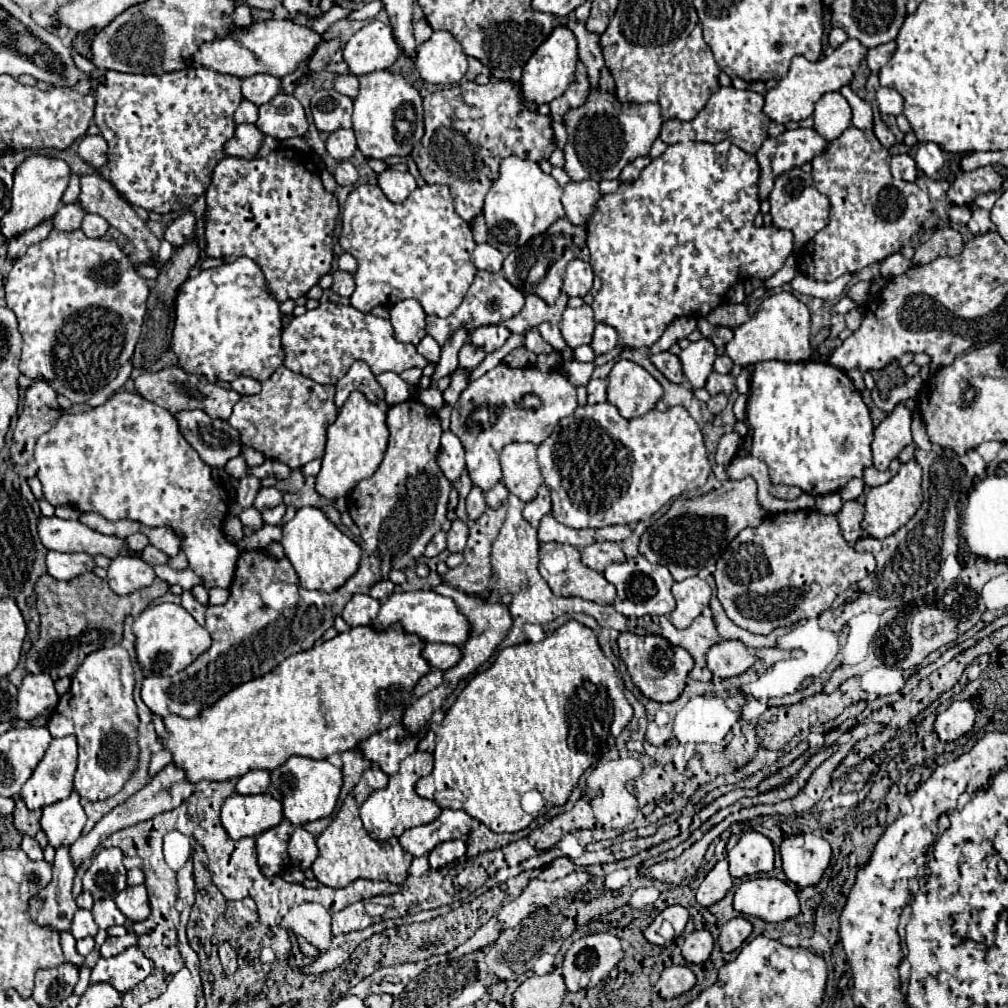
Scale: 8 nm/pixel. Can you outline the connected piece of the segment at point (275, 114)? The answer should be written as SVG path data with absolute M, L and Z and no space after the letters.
M278 93L270 103L260 105L256 127L274 139L288 139L302 137L308 131L308 121L294 95Z

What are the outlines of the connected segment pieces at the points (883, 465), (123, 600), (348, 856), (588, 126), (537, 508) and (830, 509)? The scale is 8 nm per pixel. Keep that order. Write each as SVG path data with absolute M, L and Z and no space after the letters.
M896 405L896 409L874 429L872 457L878 471L886 471L890 461L896 459L898 453L912 443L910 417L912 413L904 405Z
M84 573L70 581L58 581L52 575L42 575L36 583L38 613L40 613L40 637L26 653L26 669L32 675L48 673L54 681L72 677L80 667L86 653L102 647L114 647L122 641L122 627L126 615L138 617L156 597L168 591L168 583L156 579L150 587L144 587L130 595L116 595L106 579L94 573Z
M372 765L370 769L364 771L360 783L350 791L348 799L344 801L342 809L338 811L336 819L326 827L322 835L316 837L318 843L318 859L312 865L312 871L316 879L328 887L348 887L356 879L380 879L380 881L390 881L390 883L404 883L408 877L408 867L412 863L412 855L408 855L396 837L388 841L374 841L368 837L366 829L362 827L360 821L360 805L368 799L370 793L384 789L388 785L388 775L380 771L380 767Z
M590 91L584 107L576 107L576 111L568 115L564 171L572 177L572 181L594 179L600 183L604 179L618 179L620 171L628 163L632 163L636 157L648 155L654 139L660 135L660 127L662 115L658 103L622 105L614 95L606 91Z
M542 485L542 487L538 489L538 497L536 497L534 501L526 503L526 507L524 507L524 519L526 519L532 527L538 529L540 519L542 519L544 515L548 515L548 513L550 513L550 491Z
M826 493L826 495L816 497L816 509L820 513L826 513L826 515L828 513L838 513L842 509L842 505L844 505L844 501L838 493Z

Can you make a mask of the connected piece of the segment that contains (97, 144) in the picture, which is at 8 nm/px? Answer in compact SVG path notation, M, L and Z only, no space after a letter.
M86 135L78 145L78 155L92 167L102 167L106 163L106 141L102 135Z

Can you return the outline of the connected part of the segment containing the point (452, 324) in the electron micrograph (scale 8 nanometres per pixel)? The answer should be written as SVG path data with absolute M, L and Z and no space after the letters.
M478 271L474 283L470 285L468 293L464 295L462 303L458 305L458 309L452 315L448 315L448 317L426 315L426 333L432 335L438 341L438 345L442 347L456 329L464 327L470 333L484 325L496 325L496 323L506 321L506 319L514 317L516 313L520 313L522 307L524 307L524 295L520 295L520 291L516 291L516 287L512 287L500 273Z

